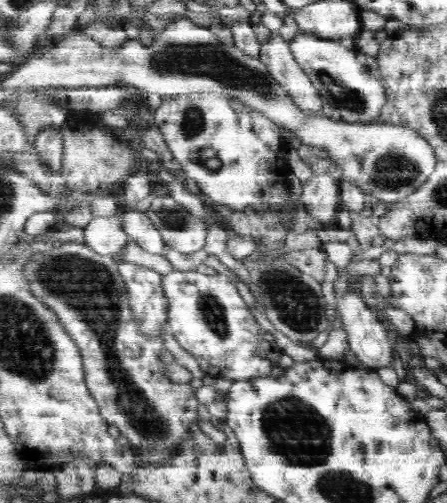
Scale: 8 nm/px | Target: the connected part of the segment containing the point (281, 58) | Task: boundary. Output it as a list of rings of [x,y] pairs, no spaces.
[[[273,29],[269,39],[262,44],[259,59],[267,66],[273,79],[289,92],[291,100],[301,112],[321,114],[320,93],[297,64],[288,43],[282,39],[277,29]]]

